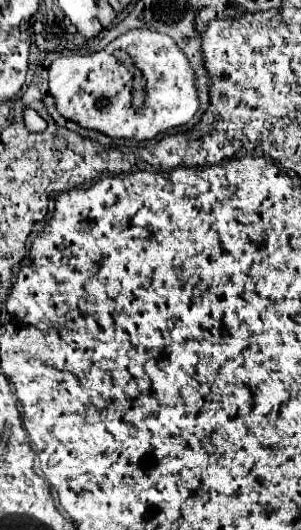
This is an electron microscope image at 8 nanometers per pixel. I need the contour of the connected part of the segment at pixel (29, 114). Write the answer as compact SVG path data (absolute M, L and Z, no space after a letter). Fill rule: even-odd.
M27 108L25 114L23 114L23 120L25 120L25 126L29 132L43 132L47 128L47 120L33 108Z

